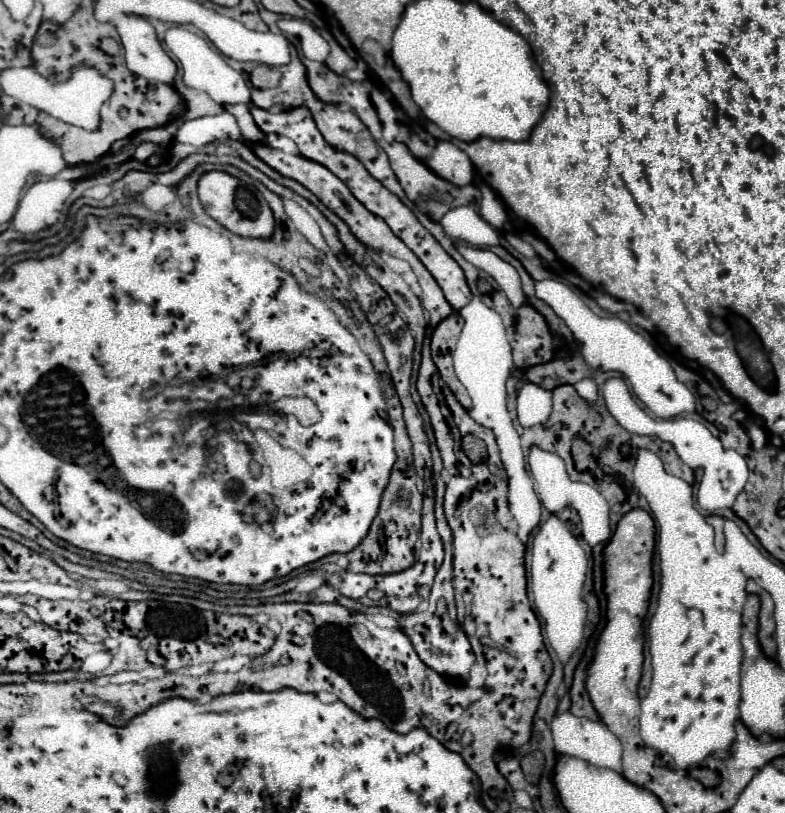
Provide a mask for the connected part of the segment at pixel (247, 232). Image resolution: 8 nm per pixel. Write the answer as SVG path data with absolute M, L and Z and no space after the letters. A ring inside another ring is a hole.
M210 170L198 178L198 196L208 216L212 216L226 230L244 238L268 238L274 232L274 218L268 202L256 188L244 186L242 180L228 172Z

